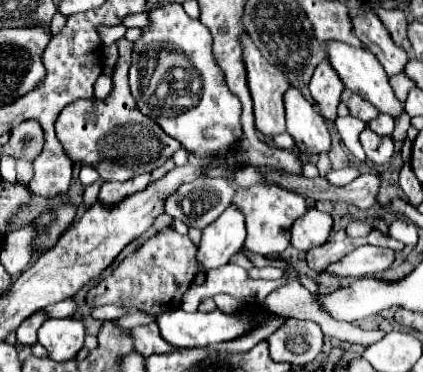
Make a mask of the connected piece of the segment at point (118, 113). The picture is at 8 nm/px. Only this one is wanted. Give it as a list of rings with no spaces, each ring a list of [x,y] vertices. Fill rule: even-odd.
[[[119,39],[119,61],[113,73],[113,91],[107,101],[75,101],[67,105],[57,123],[55,131],[73,163],[91,165],[99,171],[103,181],[127,181],[139,173],[149,173],[165,163],[181,145],[167,137],[159,125],[139,113],[135,99],[127,85],[127,69],[131,65],[131,41]]]

